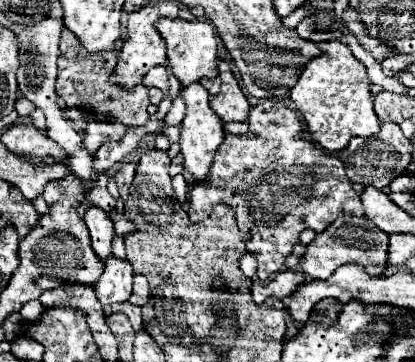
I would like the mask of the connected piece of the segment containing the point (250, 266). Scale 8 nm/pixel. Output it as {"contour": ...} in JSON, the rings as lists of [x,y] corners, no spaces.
{"contour":[[[246,252],[240,261],[240,269],[248,278],[254,278],[257,270],[255,256],[249,252]]]}

